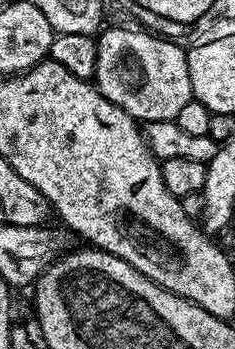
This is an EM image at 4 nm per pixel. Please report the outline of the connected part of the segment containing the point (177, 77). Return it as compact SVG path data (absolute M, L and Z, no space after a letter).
M107 29L98 34L95 88L140 123L173 121L177 111L193 100L184 46L162 41L154 32L139 29Z

